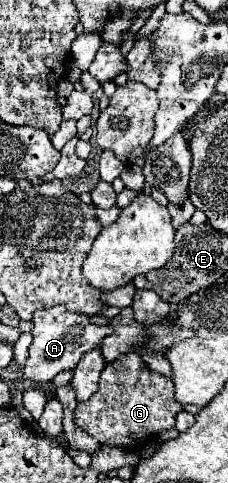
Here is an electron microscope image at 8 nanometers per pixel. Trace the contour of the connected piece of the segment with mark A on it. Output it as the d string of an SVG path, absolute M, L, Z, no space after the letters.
M52 306L52 308L42 308L34 312L34 330L32 330L32 344L28 348L28 360L24 366L24 376L28 380L46 384L50 382L58 372L62 370L74 370L78 360L94 350L98 342L110 334L108 326L96 326L90 322L88 316L78 314L78 312L68 312L64 306Z

